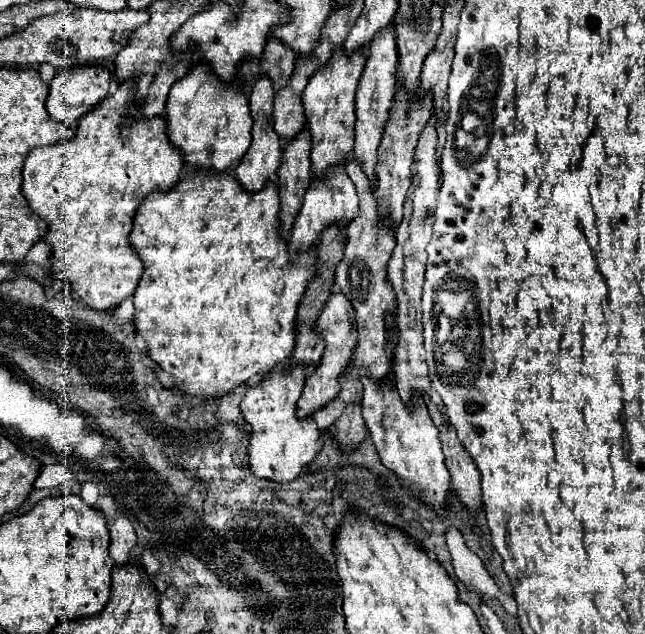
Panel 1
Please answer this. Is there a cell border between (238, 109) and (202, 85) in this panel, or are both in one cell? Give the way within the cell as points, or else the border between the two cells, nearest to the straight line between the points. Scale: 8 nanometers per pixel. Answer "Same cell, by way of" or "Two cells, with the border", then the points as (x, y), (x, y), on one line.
Same cell, by way of (220, 100)

